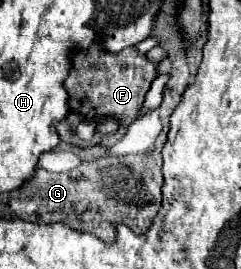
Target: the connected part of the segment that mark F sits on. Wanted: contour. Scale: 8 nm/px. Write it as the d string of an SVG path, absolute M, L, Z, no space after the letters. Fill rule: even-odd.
M92 21L92 29L96 33L96 41L88 49L76 49L76 55L72 55L70 73L64 79L64 87L68 91L68 107L72 113L80 113L88 121L112 115L120 119L122 127L128 127L140 117L144 97L152 81L158 77L158 63L148 61L146 55L138 53L136 47L128 47L118 53L106 51L96 21Z

